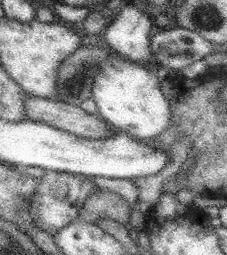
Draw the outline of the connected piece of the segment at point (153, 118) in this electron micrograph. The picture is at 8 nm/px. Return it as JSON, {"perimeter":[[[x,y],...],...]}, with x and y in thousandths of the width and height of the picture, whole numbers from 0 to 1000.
{"perimeter":[[[520,220],[476,227],[463,243],[449,243],[436,255],[436,282],[419,294],[405,388],[432,420],[432,451],[467,467],[489,494],[564,518],[581,537],[599,537],[599,545],[643,545],[696,533],[727,506],[749,502],[762,482],[762,443],[753,396],[714,365],[696,271],[661,278],[661,271],[643,267],[643,255],[626,255],[626,263],[617,255],[581,235]]]}

